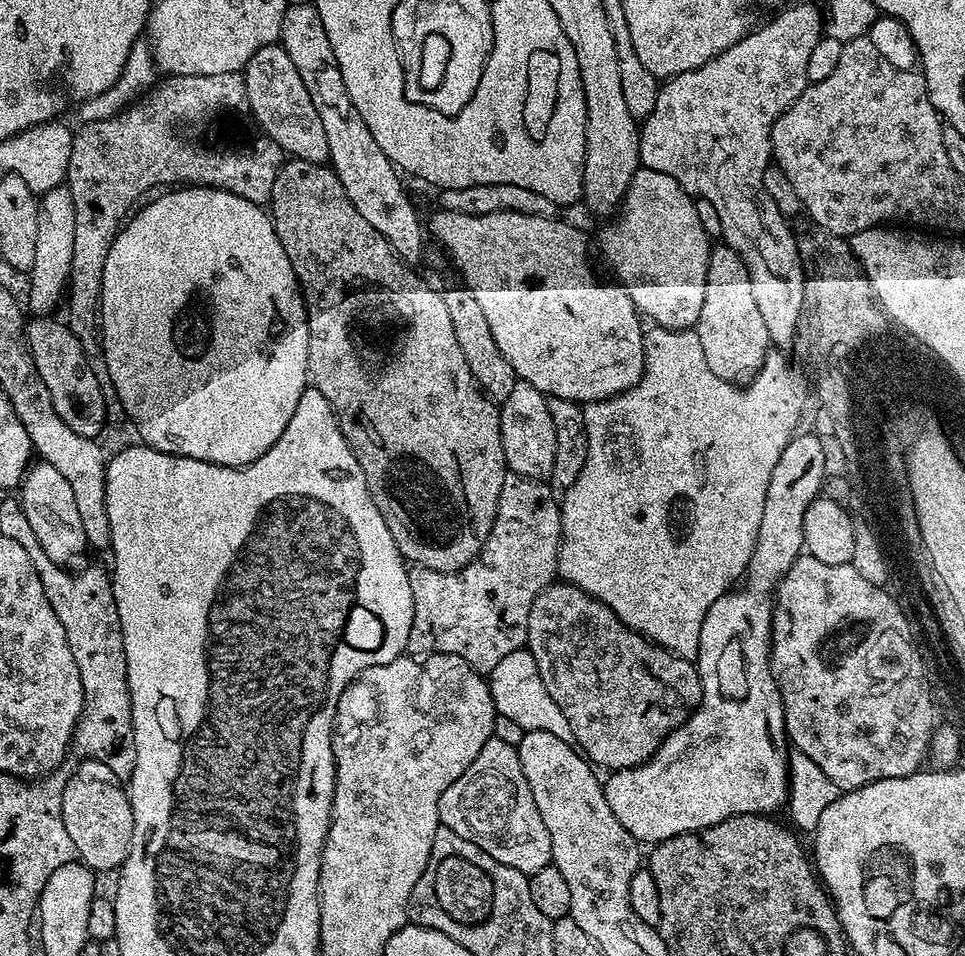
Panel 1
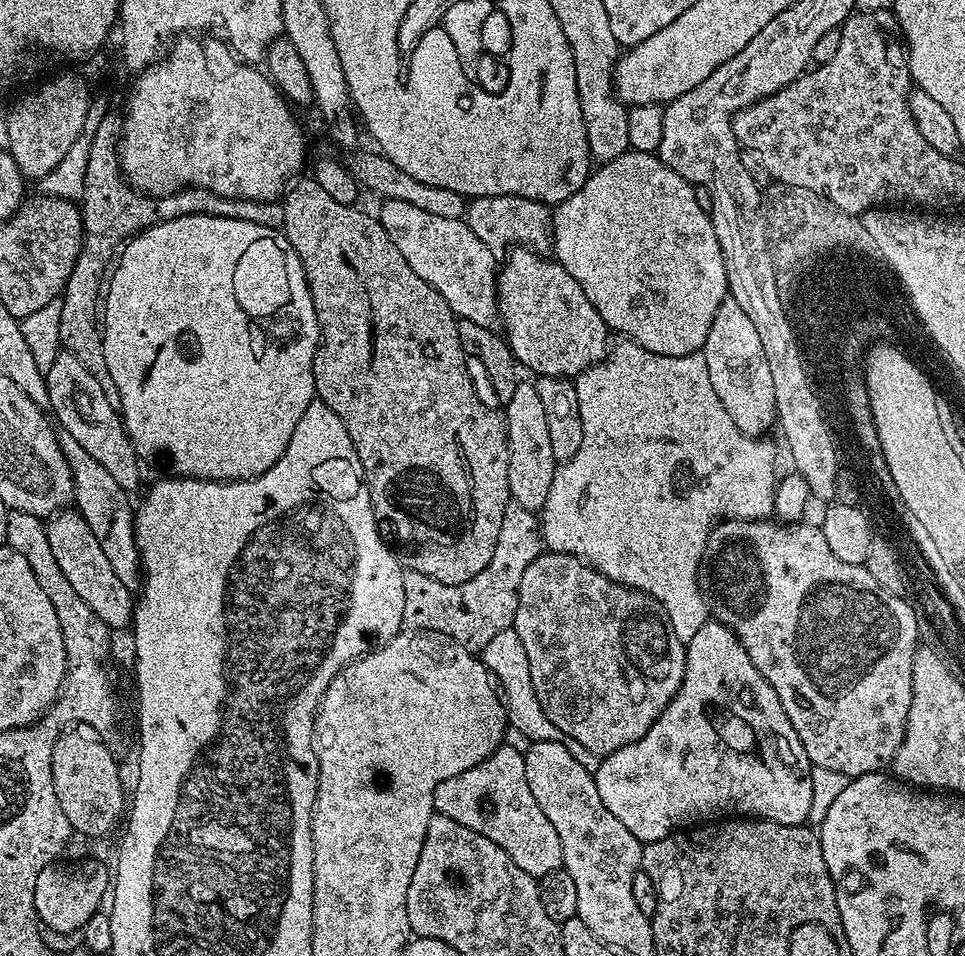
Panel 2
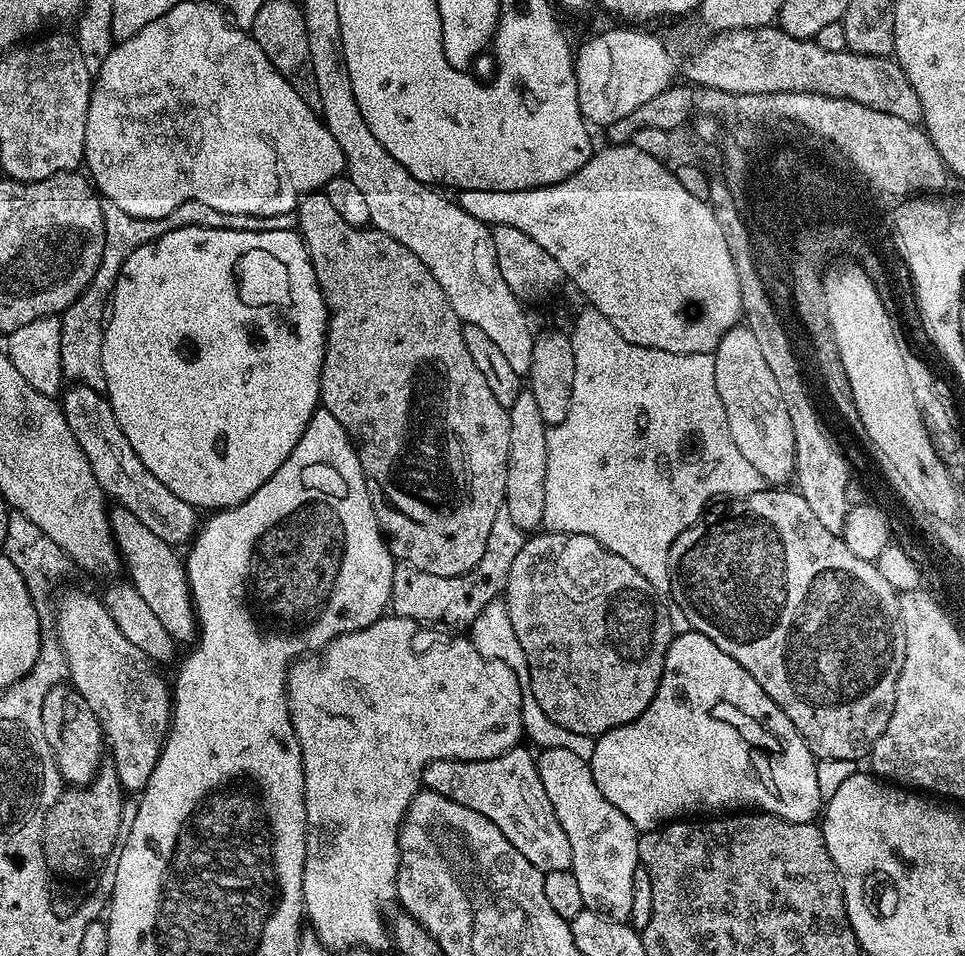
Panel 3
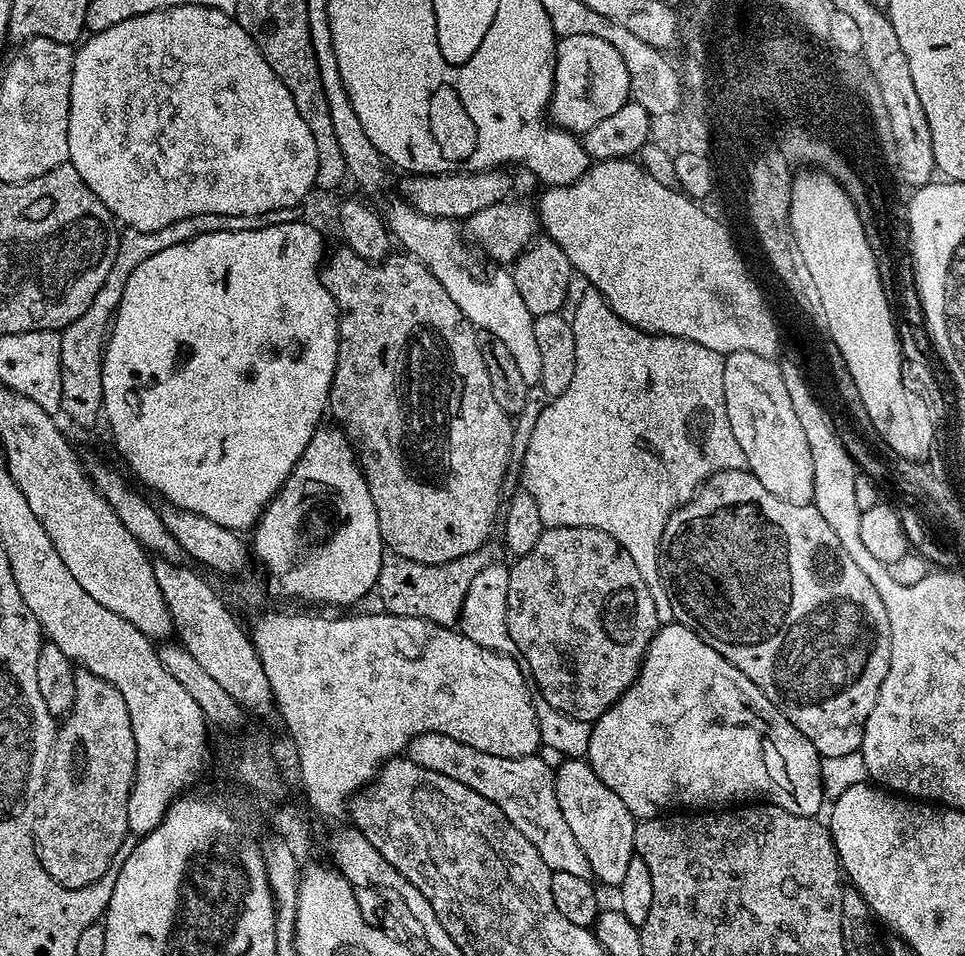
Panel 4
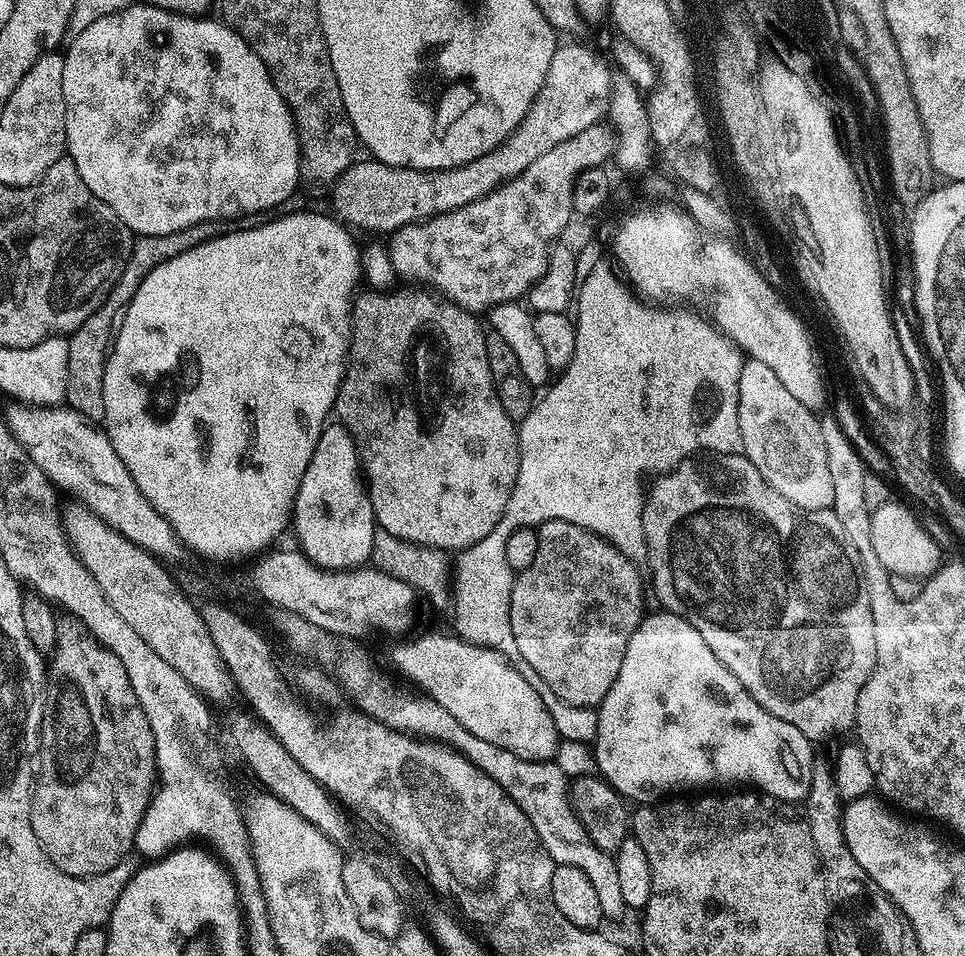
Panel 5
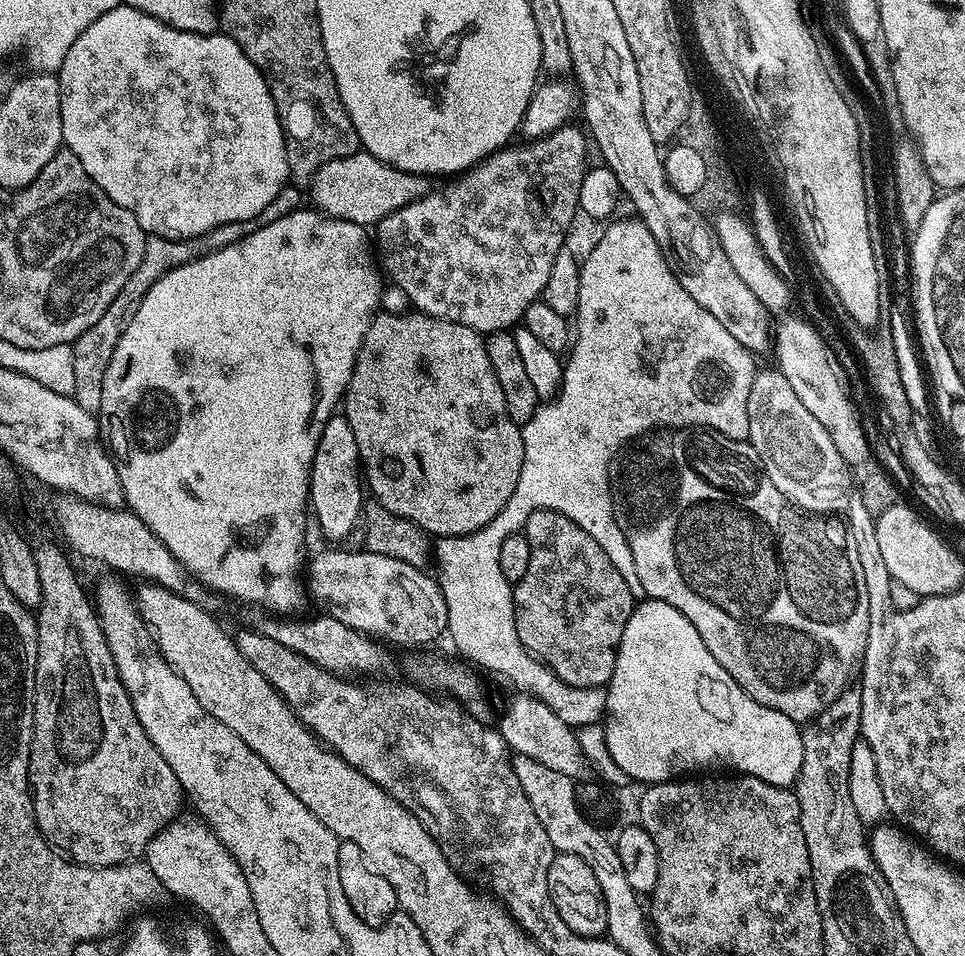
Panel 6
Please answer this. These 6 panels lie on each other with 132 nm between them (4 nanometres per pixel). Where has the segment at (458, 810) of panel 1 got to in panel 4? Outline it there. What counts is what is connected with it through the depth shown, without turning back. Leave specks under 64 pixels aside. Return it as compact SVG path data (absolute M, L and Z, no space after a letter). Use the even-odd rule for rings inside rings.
M427 732L415 736L408 743L407 759L418 762L418 766L426 766L426 770L434 770L436 774L446 774L446 778L454 778L454 782L462 782L462 786L470 786L482 798L490 798L516 829L542 854L542 862L553 872L575 874L578 878L593 879L590 862L586 862L586 854L582 854L582 846L574 838L566 818L562 818L562 810L558 807L556 793L556 777L554 770L542 762L538 755L522 758L498 758L498 754L482 754L482 750L474 750L474 746L466 746L466 742L450 738L446 734Z

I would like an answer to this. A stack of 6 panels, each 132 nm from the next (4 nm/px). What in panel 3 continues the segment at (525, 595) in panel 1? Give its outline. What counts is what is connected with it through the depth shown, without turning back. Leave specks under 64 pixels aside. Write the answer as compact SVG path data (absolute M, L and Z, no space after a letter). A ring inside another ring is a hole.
M502 510L495 516L494 526L490 526L486 554L482 554L482 562L478 562L474 570L461 576L439 576L426 574L426 570L418 570L409 564L397 563L392 583L391 611L402 618L418 620L425 626L471 626L474 618L482 614L484 607L493 603L503 593L510 578L510 565L518 555L518 550L522 550L525 539L523 530L515 525L508 512Z

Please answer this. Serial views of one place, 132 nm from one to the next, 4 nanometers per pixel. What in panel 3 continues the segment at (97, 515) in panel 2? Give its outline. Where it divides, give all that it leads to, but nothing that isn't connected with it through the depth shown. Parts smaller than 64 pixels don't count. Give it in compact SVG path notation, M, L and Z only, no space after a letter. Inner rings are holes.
M113 507L110 512L112 536L120 549L123 571L128 571L127 579L132 588L142 594L142 602L150 606L150 611L162 621L162 627L178 642L192 642L197 639L198 625L196 609L192 606L192 592L188 588L188 574L185 563L173 545L162 542L158 534L153 534L147 526L142 526L134 514L125 508Z

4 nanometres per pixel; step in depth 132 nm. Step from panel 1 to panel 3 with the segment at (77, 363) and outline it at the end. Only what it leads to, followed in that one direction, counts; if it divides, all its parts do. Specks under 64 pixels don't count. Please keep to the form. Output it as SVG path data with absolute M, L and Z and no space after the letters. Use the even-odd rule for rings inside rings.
M72 384L69 389L62 396L64 417L70 426L70 434L78 438L78 446L82 446L86 454L86 462L90 462L90 470L94 470L94 478L98 478L98 486L102 486L113 501L116 499L119 507L134 514L142 526L158 534L162 542L173 546L187 545L198 531L198 510L190 506L190 502L182 502L178 494L166 490L166 486L142 466L142 458L138 458L134 446L126 442L126 434L122 434L122 426L118 426L118 418L114 418L114 410L104 392L96 392L85 384Z

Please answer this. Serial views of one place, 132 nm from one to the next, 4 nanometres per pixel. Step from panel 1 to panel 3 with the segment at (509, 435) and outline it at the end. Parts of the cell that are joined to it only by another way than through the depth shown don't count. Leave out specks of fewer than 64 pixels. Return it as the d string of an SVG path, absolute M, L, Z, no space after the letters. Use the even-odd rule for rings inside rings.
M521 390L518 398L514 398L514 406L510 406L507 410L510 418L510 454L506 470L503 511L508 512L515 525L528 534L539 529L544 522L546 438L549 425L545 424L541 412L538 411L538 402L530 391Z

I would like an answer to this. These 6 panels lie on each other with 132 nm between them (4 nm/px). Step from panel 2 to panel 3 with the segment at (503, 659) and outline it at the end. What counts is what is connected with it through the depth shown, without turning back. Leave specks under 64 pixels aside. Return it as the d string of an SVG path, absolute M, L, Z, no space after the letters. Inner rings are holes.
M502 602L486 605L482 614L478 614L478 618L474 618L470 632L472 632L470 633L472 645L476 647L478 654L482 654L482 658L506 662L506 666L510 666L510 670L514 670L514 678L518 678L518 686L522 694L524 736L527 739L532 739L537 744L537 749L561 748L578 754L578 758L591 761L596 745L595 739L586 734L574 734L574 730L566 730L562 726L558 726L550 718L546 718L542 706L538 706L538 701L534 699L534 690L530 690L530 670L526 666L526 654L522 654L522 645L518 643L518 634L514 634L514 626L510 626L508 607Z

